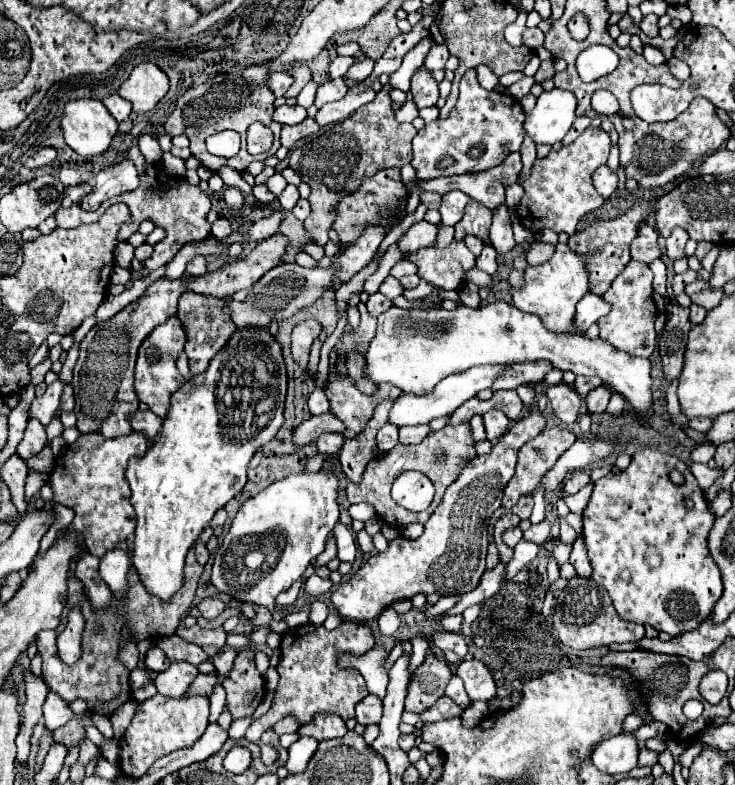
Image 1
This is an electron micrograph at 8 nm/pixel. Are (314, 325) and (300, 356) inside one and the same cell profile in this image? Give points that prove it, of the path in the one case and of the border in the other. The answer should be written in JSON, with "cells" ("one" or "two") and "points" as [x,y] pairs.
{"cells":"one","points":[[305,340]]}

